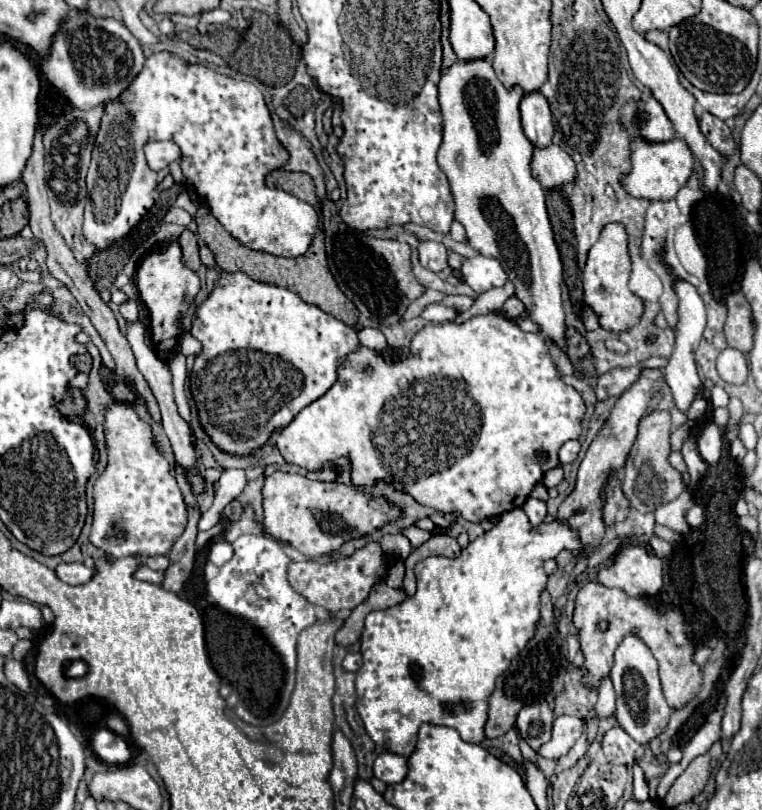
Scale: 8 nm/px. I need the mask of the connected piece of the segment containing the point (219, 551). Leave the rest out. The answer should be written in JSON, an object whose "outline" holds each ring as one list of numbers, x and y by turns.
{"outline":[[218,539,210,547,210,561,216,565,224,565,232,555,234,555,234,549,226,539]]}

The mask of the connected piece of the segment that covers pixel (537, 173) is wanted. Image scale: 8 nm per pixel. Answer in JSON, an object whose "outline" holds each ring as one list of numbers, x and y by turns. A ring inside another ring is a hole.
{"outline":[[550,145,548,149,534,149,532,173,546,191,552,191,554,187,560,189,562,185,572,183,578,175,576,163,556,145]]}

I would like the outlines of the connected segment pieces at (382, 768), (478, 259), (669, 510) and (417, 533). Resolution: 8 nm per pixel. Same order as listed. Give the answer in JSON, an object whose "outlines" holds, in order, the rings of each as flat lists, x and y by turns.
{"outlines":[[[382,753,376,757,374,761,374,777,392,785,392,783,400,783,406,777,406,759,398,753]],[[476,255,476,257,466,259,460,271,464,275,464,281,476,293,484,293,488,289,502,287,508,281,502,265,496,259,490,259,484,255]],[[684,491,676,501,656,509,656,523,664,525,676,533,686,533,690,529,690,525,684,521,684,515,692,505,694,505,694,499,692,499,690,491]],[[410,527,410,529,406,529,404,535,408,537,408,541,410,541,414,547,420,547,422,543,426,543,426,541,432,537,430,531,424,531,424,529,418,529,418,527]]]}

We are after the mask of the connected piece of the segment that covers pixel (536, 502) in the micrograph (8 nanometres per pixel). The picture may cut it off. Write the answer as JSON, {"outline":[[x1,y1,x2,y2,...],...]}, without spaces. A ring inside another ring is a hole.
{"outline":[[528,499,526,503,524,503,524,513,528,515,528,519,530,519,530,523,532,525,540,525,542,521,544,521,544,517,546,517,546,501,542,501,542,499]]}

